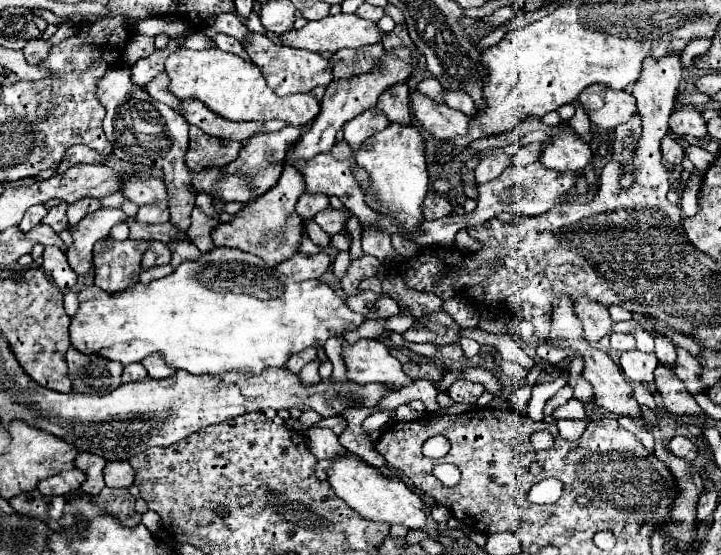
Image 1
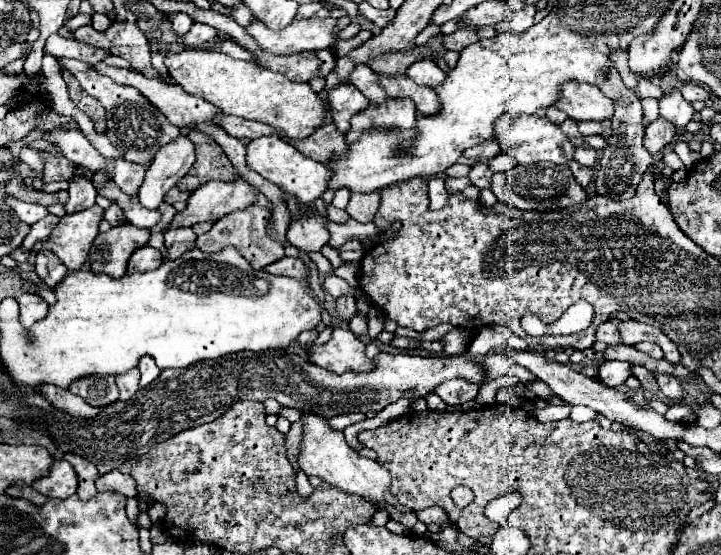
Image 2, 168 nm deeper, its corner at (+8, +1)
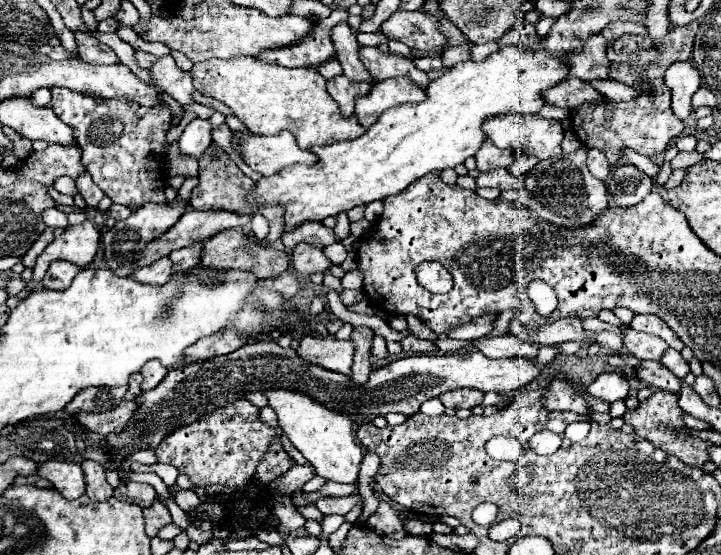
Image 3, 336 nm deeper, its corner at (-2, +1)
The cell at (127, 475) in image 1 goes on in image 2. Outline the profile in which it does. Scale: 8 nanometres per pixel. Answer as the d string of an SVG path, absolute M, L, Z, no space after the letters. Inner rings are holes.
M120 470L102 474L96 480L96 488L98 488L98 492L112 490L112 492L120 492L124 496L136 496L136 480L130 474L122 474Z

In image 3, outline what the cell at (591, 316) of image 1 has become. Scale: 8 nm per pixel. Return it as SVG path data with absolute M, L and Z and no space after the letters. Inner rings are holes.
M632 328L626 330L624 346L640 360L660 360L662 354L668 350L668 344L664 344L664 340L660 340L658 336L636 332Z

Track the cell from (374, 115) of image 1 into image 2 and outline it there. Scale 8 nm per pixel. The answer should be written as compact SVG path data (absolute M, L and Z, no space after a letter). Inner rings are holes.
M338 84L328 92L330 106L332 106L332 118L336 128L346 134L350 130L350 120L354 114L364 112L370 106L370 100L354 88L352 84Z

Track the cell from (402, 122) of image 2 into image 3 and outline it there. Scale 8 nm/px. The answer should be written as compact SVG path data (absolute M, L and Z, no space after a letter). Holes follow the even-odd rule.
M404 78L380 80L372 84L368 96L356 100L356 116L364 128L370 128L384 110L396 104L418 104L424 98L426 98L424 90L412 80Z

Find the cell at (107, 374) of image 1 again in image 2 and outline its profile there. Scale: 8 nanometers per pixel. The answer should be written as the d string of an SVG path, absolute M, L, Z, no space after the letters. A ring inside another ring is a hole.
M84 376L74 380L70 390L82 396L90 406L106 406L118 400L118 386L114 376Z

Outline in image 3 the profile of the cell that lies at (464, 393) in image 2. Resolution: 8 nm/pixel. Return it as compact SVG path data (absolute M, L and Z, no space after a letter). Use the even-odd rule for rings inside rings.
M460 388L460 390L452 390L452 392L444 392L440 396L440 402L446 406L446 408L468 408L472 410L474 406L482 404L484 400L484 392L478 392L478 390L472 390L472 388Z

